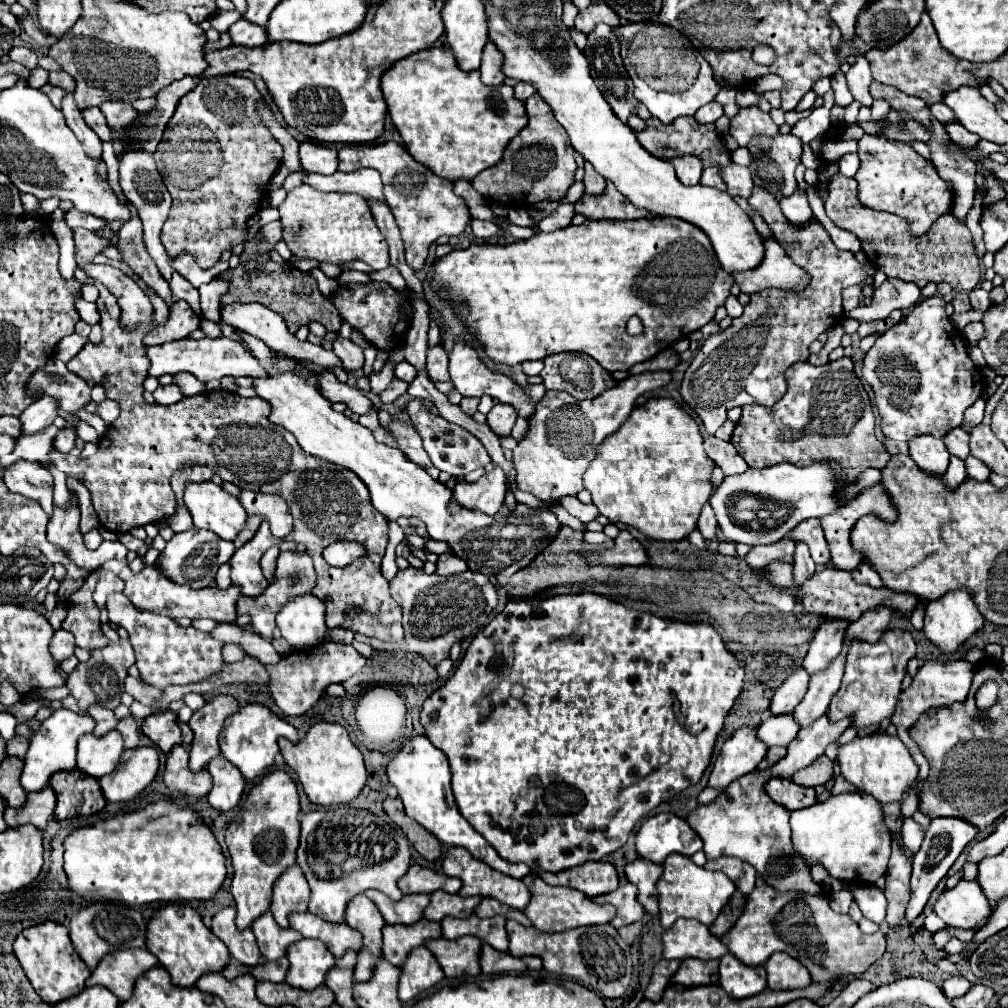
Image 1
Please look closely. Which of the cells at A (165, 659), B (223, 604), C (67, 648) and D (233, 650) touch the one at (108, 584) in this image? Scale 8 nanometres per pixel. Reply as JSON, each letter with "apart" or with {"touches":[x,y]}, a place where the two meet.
{"A":{"touches":[110,594]},"B":{"touches":[117,574]},"C":"apart","D":"apart"}

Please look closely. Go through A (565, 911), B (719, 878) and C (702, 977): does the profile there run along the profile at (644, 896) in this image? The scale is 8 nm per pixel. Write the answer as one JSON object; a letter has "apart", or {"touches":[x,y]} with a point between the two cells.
{"A":"apart","B":{"touches":[656,890]},"C":"apart"}

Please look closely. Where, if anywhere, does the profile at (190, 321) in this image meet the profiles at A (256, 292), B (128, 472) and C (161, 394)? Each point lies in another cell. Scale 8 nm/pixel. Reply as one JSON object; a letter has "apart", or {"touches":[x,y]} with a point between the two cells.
{"A":"apart","B":{"touches":[142,338]},"C":"apart"}

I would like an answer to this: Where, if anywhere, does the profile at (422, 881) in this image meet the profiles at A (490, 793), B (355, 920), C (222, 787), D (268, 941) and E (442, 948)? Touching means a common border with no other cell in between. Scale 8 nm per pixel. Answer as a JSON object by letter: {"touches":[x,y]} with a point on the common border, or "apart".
{"A":"apart","B":"apart","C":"apart","D":"apart","E":"apart"}

